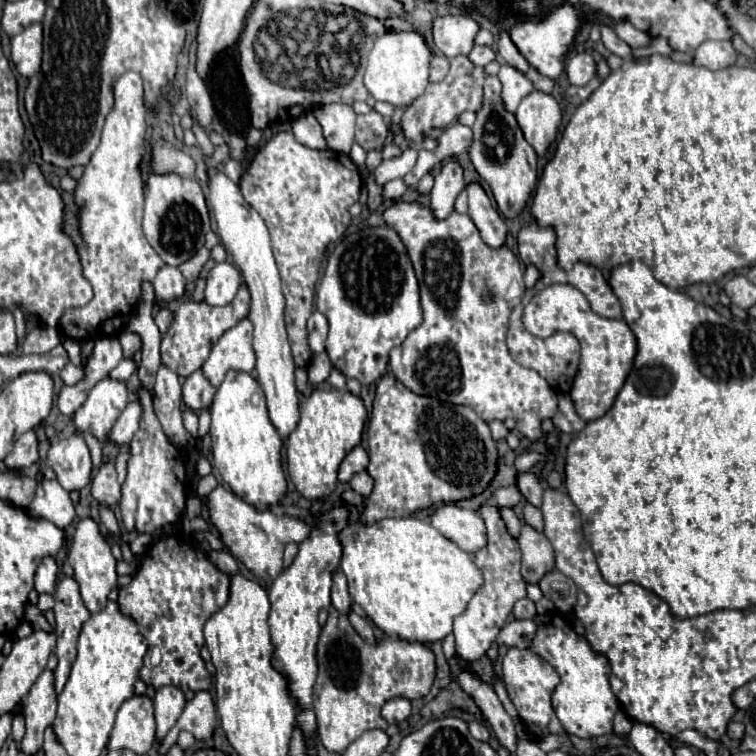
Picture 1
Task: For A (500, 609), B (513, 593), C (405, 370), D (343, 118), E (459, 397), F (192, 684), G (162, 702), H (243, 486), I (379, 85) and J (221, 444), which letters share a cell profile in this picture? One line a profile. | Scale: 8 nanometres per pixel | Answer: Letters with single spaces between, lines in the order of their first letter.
A B
C E
D
F
G
H J
I

